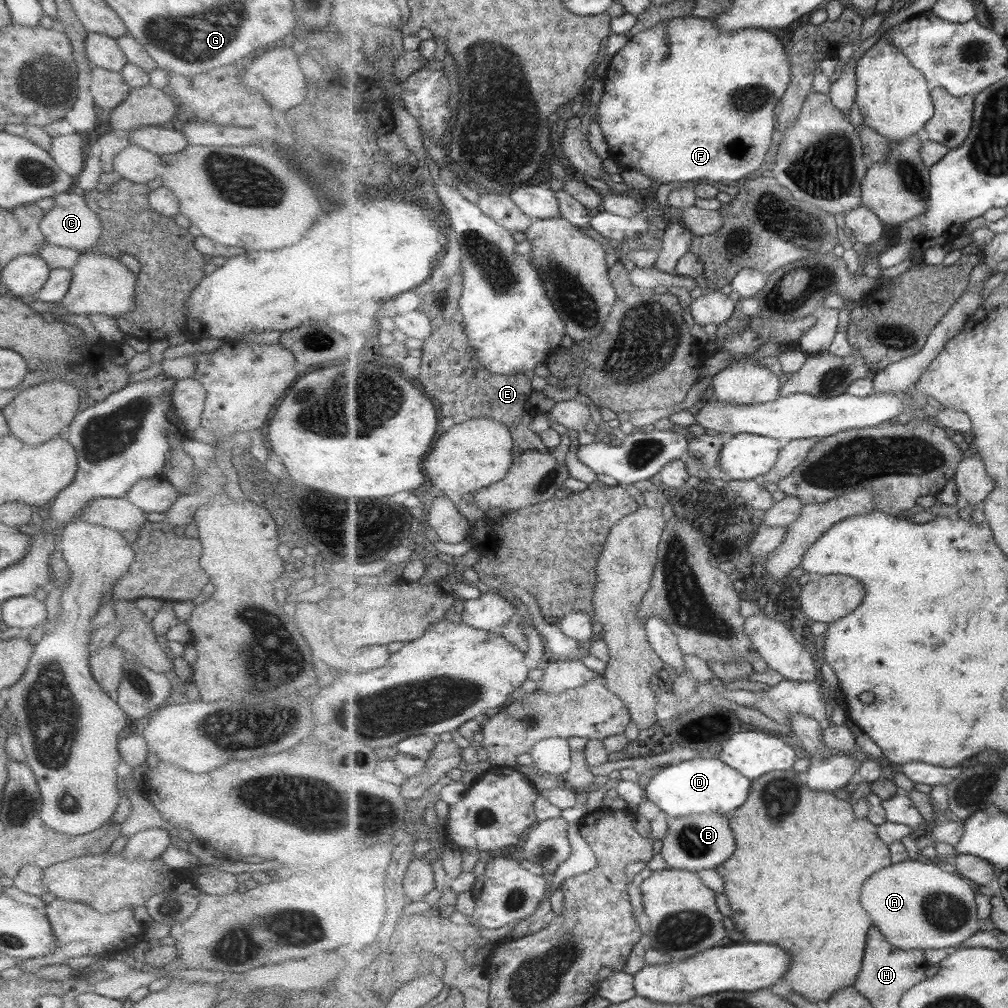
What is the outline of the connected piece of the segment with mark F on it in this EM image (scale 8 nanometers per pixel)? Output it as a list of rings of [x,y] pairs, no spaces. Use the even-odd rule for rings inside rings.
[[[680,16],[669,23],[669,33],[662,30],[662,25],[632,38],[627,45],[614,57],[608,76],[605,78],[605,94],[596,111],[596,121],[599,122],[607,143],[610,147],[610,156],[614,160],[639,170],[662,183],[695,181],[710,182],[719,180],[723,184],[736,184],[750,174],[760,170],[766,164],[766,156],[774,142],[776,132],[776,110],[783,102],[793,82],[793,64],[784,42],[768,29],[746,28],[746,30],[722,30],[715,19],[700,18],[698,16]]]

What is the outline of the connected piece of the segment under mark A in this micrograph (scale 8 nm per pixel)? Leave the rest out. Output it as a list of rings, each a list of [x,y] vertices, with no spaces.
[[[906,860],[898,864],[894,863],[888,868],[876,872],[864,888],[864,906],[868,906],[868,912],[872,918],[876,918],[876,926],[892,938],[892,944],[902,950],[930,950],[930,948],[950,948],[950,946],[962,945],[975,934],[982,931],[982,920],[978,918],[978,902],[976,902],[976,890],[958,872],[950,873],[937,865],[937,860],[932,863],[924,863],[914,860]]]

